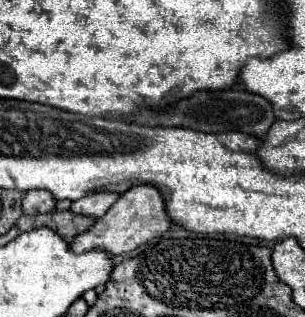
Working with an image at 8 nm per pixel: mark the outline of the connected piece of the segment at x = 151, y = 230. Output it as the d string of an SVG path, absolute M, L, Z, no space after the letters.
M146 183L134 185L126 193L122 193L120 199L108 209L108 213L104 217L100 217L88 231L74 237L70 243L70 249L74 253L84 253L84 251L102 247L112 257L116 257L116 255L130 253L152 239L160 239L164 233L170 231L172 225L174 223L166 211L166 203L162 199L160 189L156 189L154 185L146 185Z

